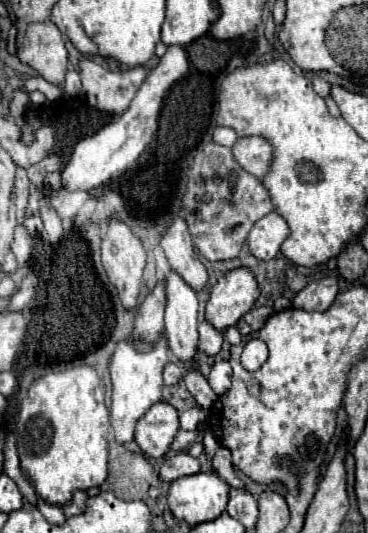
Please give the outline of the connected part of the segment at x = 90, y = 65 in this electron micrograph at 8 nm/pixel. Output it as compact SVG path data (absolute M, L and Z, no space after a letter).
M81 57L79 59L79 75L83 81L83 91L91 107L99 111L107 111L113 115L121 115L131 99L135 97L135 91L145 81L147 69L135 67L129 71L105 71L101 65Z

